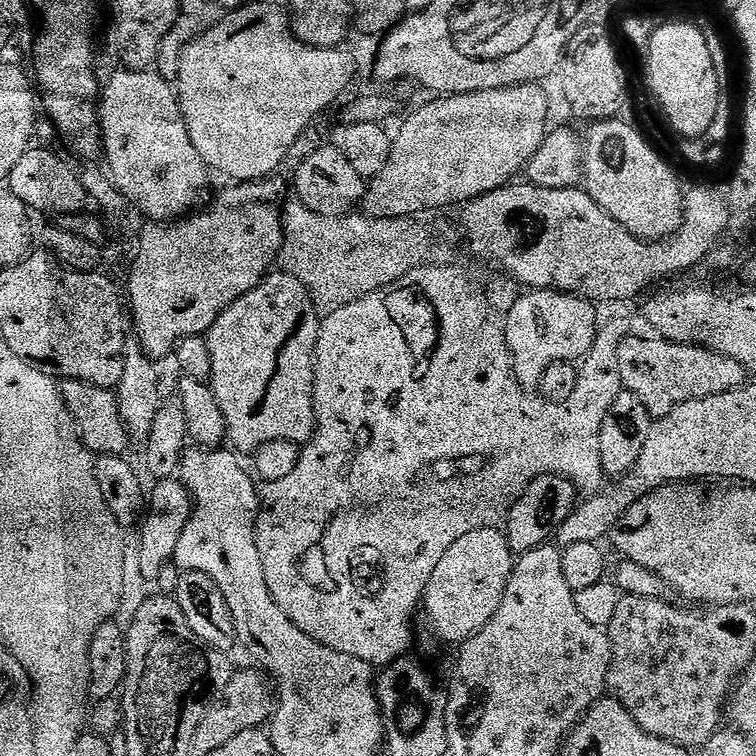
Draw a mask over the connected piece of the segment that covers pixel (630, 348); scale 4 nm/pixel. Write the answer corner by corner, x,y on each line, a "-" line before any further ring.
636,334
627,336
622,346
618,346
618,370
622,374
624,391
634,394
634,398
638,398
654,418
670,414
670,410
682,406
682,402
714,398
749,383
750,377
742,362
734,362
734,358
726,358
726,354
701,348
698,344
674,344
663,338
651,339

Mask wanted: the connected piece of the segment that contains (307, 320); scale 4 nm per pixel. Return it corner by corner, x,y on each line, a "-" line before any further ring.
273,271
259,286
238,298
212,323
206,333
210,346
214,398
222,406
228,427
227,439
237,453
254,454
266,442
289,440
305,445
316,432
316,407
312,401
312,387
316,377
316,343
322,317
314,302
289,272

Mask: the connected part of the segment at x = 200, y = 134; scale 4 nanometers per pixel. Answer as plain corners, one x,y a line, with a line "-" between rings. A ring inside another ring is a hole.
245,3
244,7
229,11
209,32
202,34
202,38
198,38
192,43
180,59
178,99
186,122
186,130
190,134
190,142
194,142
194,150
198,150
198,154
204,160
205,165
213,173
221,172
222,175
229,176
229,181
232,182
260,182
268,178
268,175
283,160
287,161
291,157
294,142
298,142
307,133
304,131
311,126
312,119
315,116
322,115
331,106
332,100
338,99
348,88
348,63
352,60
351,54
343,52
345,49
340,46
315,48
309,44
303,44
298,37
292,35
289,21
286,19
285,13
281,12
276,8
271,8
268,4

